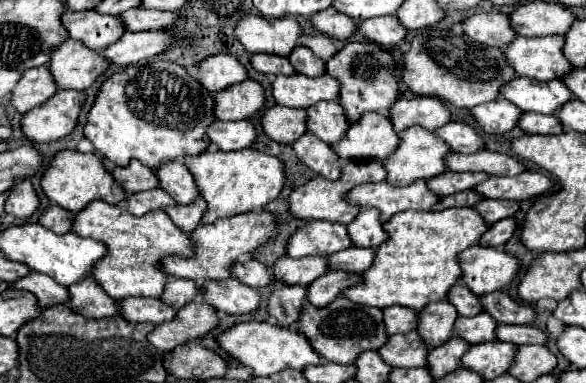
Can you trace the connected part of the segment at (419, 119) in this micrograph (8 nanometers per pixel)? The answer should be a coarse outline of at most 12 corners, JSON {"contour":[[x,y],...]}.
{"contour":[[432,97],[404,99],[390,107],[398,131],[420,125],[434,131],[450,113]]}

